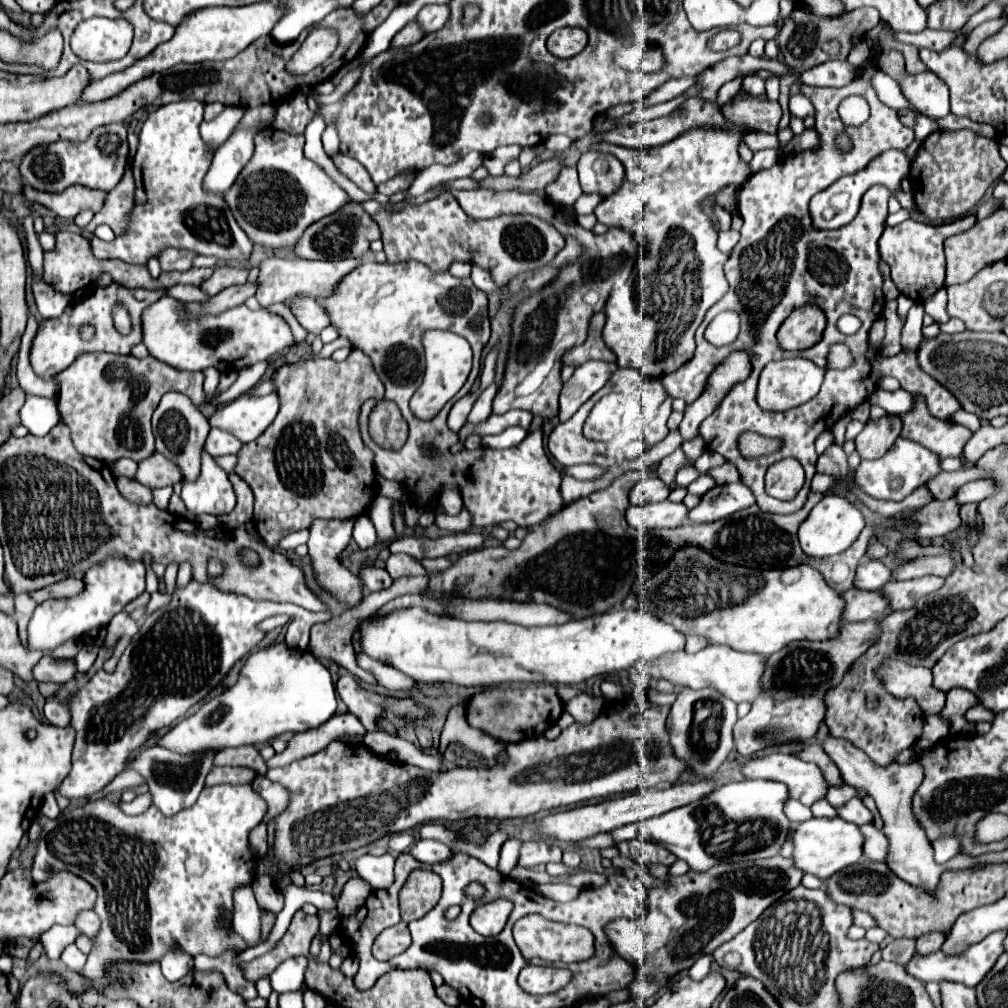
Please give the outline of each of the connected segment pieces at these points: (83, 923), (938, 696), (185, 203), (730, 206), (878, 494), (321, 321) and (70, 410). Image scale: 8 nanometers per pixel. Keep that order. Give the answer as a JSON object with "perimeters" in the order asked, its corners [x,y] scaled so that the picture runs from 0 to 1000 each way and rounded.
{"perimeters":[[[[81,903],[81,907],[77,907],[75,909],[75,921],[81,925],[81,927],[85,927],[87,931],[91,931],[91,929],[95,929],[95,925],[97,925],[97,917],[99,917],[99,913],[97,913],[97,909],[91,905],[91,903]]],[[[879,659],[875,663],[875,677],[883,688],[893,692],[907,692],[917,708],[933,706],[938,696],[938,690],[923,679],[923,665],[917,661],[905,659]]],[[[179,99],[153,109],[141,125],[137,151],[131,161],[131,171],[135,177],[135,206],[133,214],[129,216],[129,226],[123,234],[115,236],[113,240],[104,240],[94,235],[89,238],[91,252],[99,258],[121,258],[125,262],[145,264],[149,256],[157,256],[165,246],[179,246],[188,248],[196,254],[212,254],[220,260],[228,262],[246,262],[250,254],[250,240],[240,230],[228,210],[220,192],[206,192],[200,190],[200,177],[204,167],[208,167],[210,153],[206,151],[204,143],[198,137],[198,123],[200,123],[202,103],[196,99]]],[[[720,185],[720,187],[716,187],[716,188],[710,192],[712,202],[716,202],[722,210],[726,210],[726,208],[728,208],[728,202],[730,202],[730,190],[732,190],[730,185]]],[[[891,435],[885,444],[869,456],[855,456],[849,466],[849,476],[867,494],[873,496],[897,496],[901,490],[905,490],[911,482],[915,482],[921,474],[929,472],[933,468],[933,456],[923,446],[915,444],[913,440],[907,440],[905,437]]],[[[294,296],[290,298],[290,310],[292,313],[296,315],[296,319],[306,327],[306,329],[312,329],[312,331],[317,331],[319,325],[325,323],[325,313],[323,310],[319,310],[317,302],[310,296]]],[[[79,349],[63,369],[54,375],[58,381],[58,407],[62,413],[62,419],[69,423],[71,427],[71,438],[75,446],[81,452],[89,452],[101,458],[113,458],[117,454],[129,454],[133,458],[145,456],[155,448],[153,444],[153,431],[151,431],[151,409],[155,407],[161,391],[165,389],[179,389],[185,391],[194,403],[202,401],[206,397],[200,379],[202,373],[200,369],[187,369],[187,367],[177,367],[171,365],[165,359],[159,359],[151,353],[145,353],[141,357],[133,353],[119,353],[119,351],[107,351],[107,349]]]]}

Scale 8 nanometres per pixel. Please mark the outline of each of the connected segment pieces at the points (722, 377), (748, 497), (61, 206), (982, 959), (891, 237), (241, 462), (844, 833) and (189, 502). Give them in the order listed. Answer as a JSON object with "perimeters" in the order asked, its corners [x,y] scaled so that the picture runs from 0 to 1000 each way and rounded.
{"perimeters":[[[[726,349],[708,367],[694,395],[681,403],[679,417],[675,421],[675,433],[679,438],[694,433],[696,417],[708,409],[708,405],[729,381],[744,373],[744,367],[746,367],[746,361],[740,349]]],[[[736,478],[708,482],[694,494],[694,500],[683,508],[683,514],[685,514],[685,518],[690,518],[690,520],[710,518],[736,504],[746,502],[748,498],[750,498],[750,494],[748,494],[746,486],[742,482],[738,482]]],[[[26,185],[24,192],[26,192],[28,200],[44,202],[46,206],[54,208],[63,218],[73,218],[85,206],[91,208],[91,210],[97,210],[103,204],[103,198],[105,198],[105,190],[81,187],[81,185],[67,187],[67,190],[62,190],[62,192],[34,190],[30,185]]],[[[986,925],[982,927],[978,933],[974,933],[974,937],[968,937],[966,940],[962,940],[962,944],[958,944],[958,948],[938,948],[935,944],[925,944],[925,946],[907,946],[903,950],[903,954],[899,956],[899,964],[907,970],[911,970],[913,974],[952,974],[956,978],[968,980],[972,976],[972,972],[984,962],[984,958],[988,956],[990,948],[994,946],[994,933],[998,931],[998,925]]],[[[956,214],[940,222],[915,222],[907,218],[899,218],[891,224],[879,224],[873,234],[873,254],[883,264],[883,274],[889,286],[903,294],[907,300],[917,300],[931,286],[937,284],[937,250],[935,240],[944,234],[958,230],[966,224],[966,214]]],[[[349,347],[339,359],[329,355],[298,357],[292,361],[280,361],[272,367],[270,375],[272,387],[278,393],[278,409],[272,419],[256,433],[236,446],[236,458],[232,468],[250,484],[252,488],[252,524],[258,534],[270,544],[294,526],[306,524],[312,514],[351,514],[359,512],[373,488],[371,478],[371,452],[359,440],[355,427],[355,405],[363,395],[379,395],[381,385],[375,377],[367,355],[361,349]]],[[[804,812],[800,815],[794,815],[788,825],[784,827],[784,833],[788,837],[788,859],[800,867],[808,867],[813,873],[819,873],[819,869],[825,869],[827,865],[849,857],[855,851],[855,837],[857,829],[849,817],[843,817],[835,812]]],[[[200,448],[200,468],[194,478],[181,482],[181,496],[192,512],[210,510],[220,512],[230,508],[234,502],[234,492],[226,470],[214,462],[212,454]]]]}

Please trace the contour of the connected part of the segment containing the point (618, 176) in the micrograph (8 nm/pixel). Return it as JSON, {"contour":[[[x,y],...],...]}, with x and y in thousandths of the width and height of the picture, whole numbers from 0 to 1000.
{"contour":[[[581,151],[573,159],[573,177],[577,190],[593,190],[599,196],[609,192],[619,179],[619,165],[611,155],[597,151]]]}

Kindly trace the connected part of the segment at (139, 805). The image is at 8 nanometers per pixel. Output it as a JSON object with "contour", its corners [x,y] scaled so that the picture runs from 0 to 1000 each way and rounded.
{"contour":[[[149,788],[137,790],[137,792],[131,794],[129,798],[125,798],[125,796],[117,796],[117,800],[119,800],[125,808],[139,808],[139,806],[143,806],[143,804],[149,800]]]}

